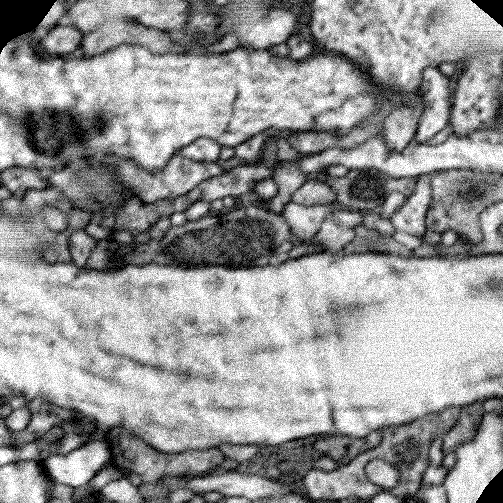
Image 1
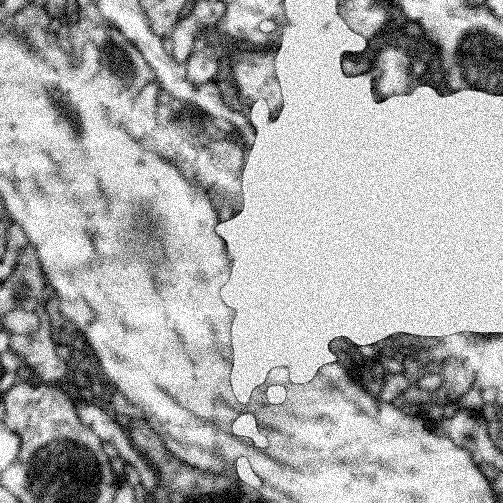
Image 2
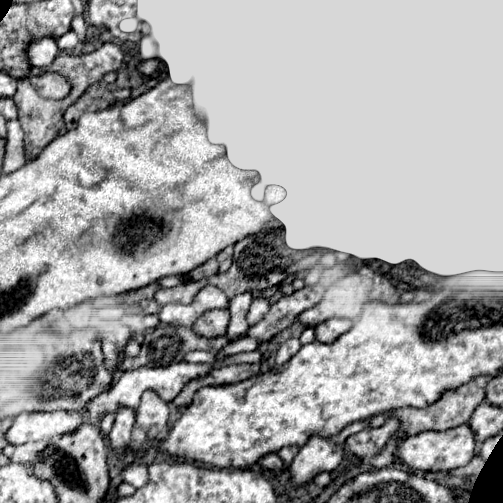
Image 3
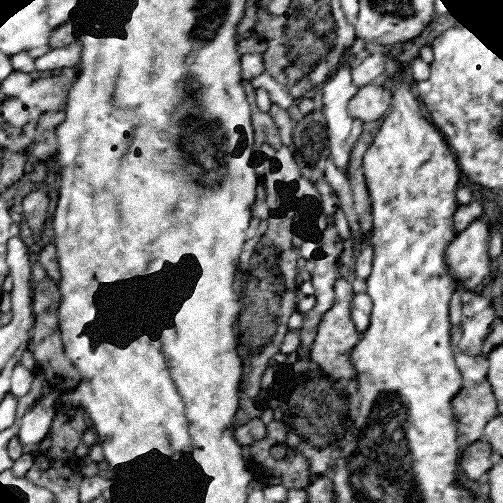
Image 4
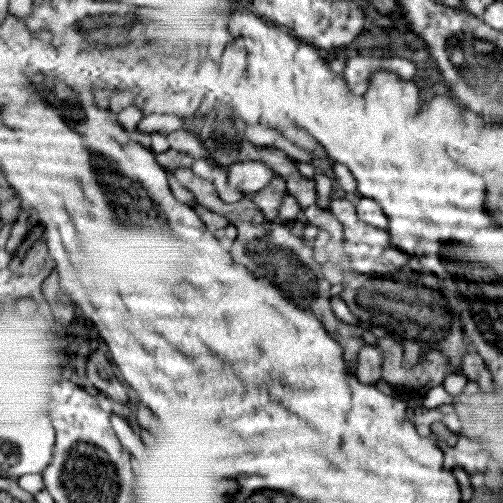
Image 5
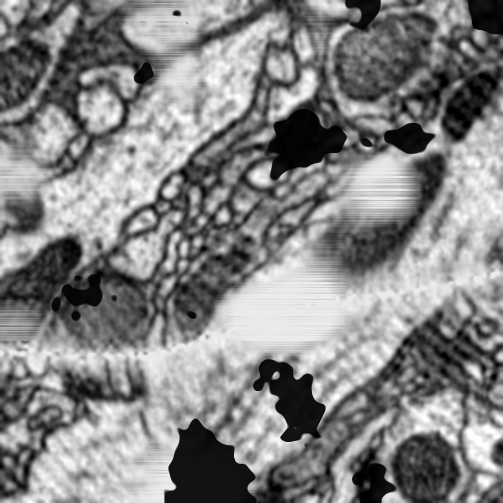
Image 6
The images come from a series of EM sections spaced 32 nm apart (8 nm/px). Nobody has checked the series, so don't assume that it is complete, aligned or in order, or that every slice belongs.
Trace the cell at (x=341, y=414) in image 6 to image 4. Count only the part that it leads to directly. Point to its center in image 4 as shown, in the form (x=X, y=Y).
(x=47, y=258)

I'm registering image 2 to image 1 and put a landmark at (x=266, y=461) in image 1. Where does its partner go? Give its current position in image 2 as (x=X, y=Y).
(x=99, y=390)

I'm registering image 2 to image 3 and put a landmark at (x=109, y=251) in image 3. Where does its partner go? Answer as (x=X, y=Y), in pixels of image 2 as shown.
(x=133, y=190)

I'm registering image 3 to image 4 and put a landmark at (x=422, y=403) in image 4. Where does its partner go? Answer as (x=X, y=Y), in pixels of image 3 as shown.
(x=436, y=359)

